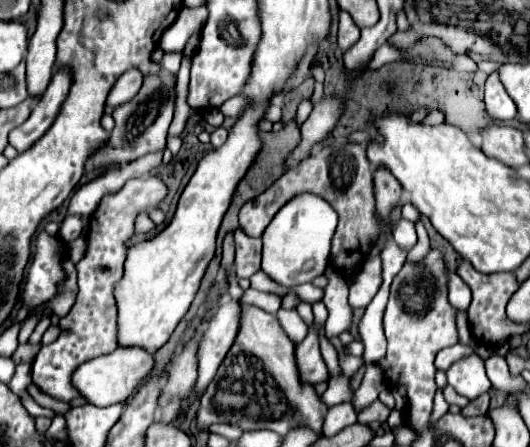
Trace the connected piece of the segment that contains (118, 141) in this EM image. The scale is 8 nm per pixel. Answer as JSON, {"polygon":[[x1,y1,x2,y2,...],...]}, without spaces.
{"polygon":[[155,72,153,76,143,76,143,86,141,90,125,104,117,106,113,110,113,120,115,128,109,134,109,140,93,154,93,168,105,168,111,164,127,164,133,162,149,152,157,152,165,148,165,138,167,138,167,128,173,120,173,110,175,110,175,74,165,72]]}

